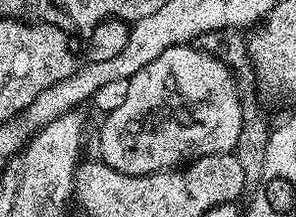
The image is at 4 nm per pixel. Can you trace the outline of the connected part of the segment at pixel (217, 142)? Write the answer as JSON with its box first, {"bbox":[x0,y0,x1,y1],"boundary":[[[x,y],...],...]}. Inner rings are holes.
{"bbox":[99,43,243,177],"boundary":[[[192,43],[175,45],[162,51],[154,63],[146,63],[142,71],[130,78],[125,101],[101,120],[104,122],[100,125],[99,160],[114,167],[114,171],[141,177],[175,169],[195,161],[197,157],[231,153],[242,131],[243,110],[236,78],[217,57],[203,53]]]}

